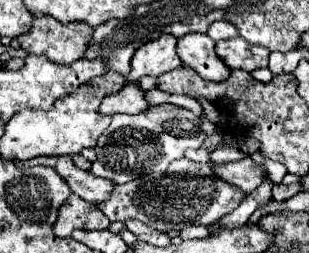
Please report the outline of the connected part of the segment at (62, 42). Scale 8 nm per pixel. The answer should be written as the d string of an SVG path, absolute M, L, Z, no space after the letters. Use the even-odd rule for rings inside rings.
M38 16L34 32L18 36L20 46L28 54L44 54L56 64L72 64L88 50L94 28L86 22L62 24L52 16Z

